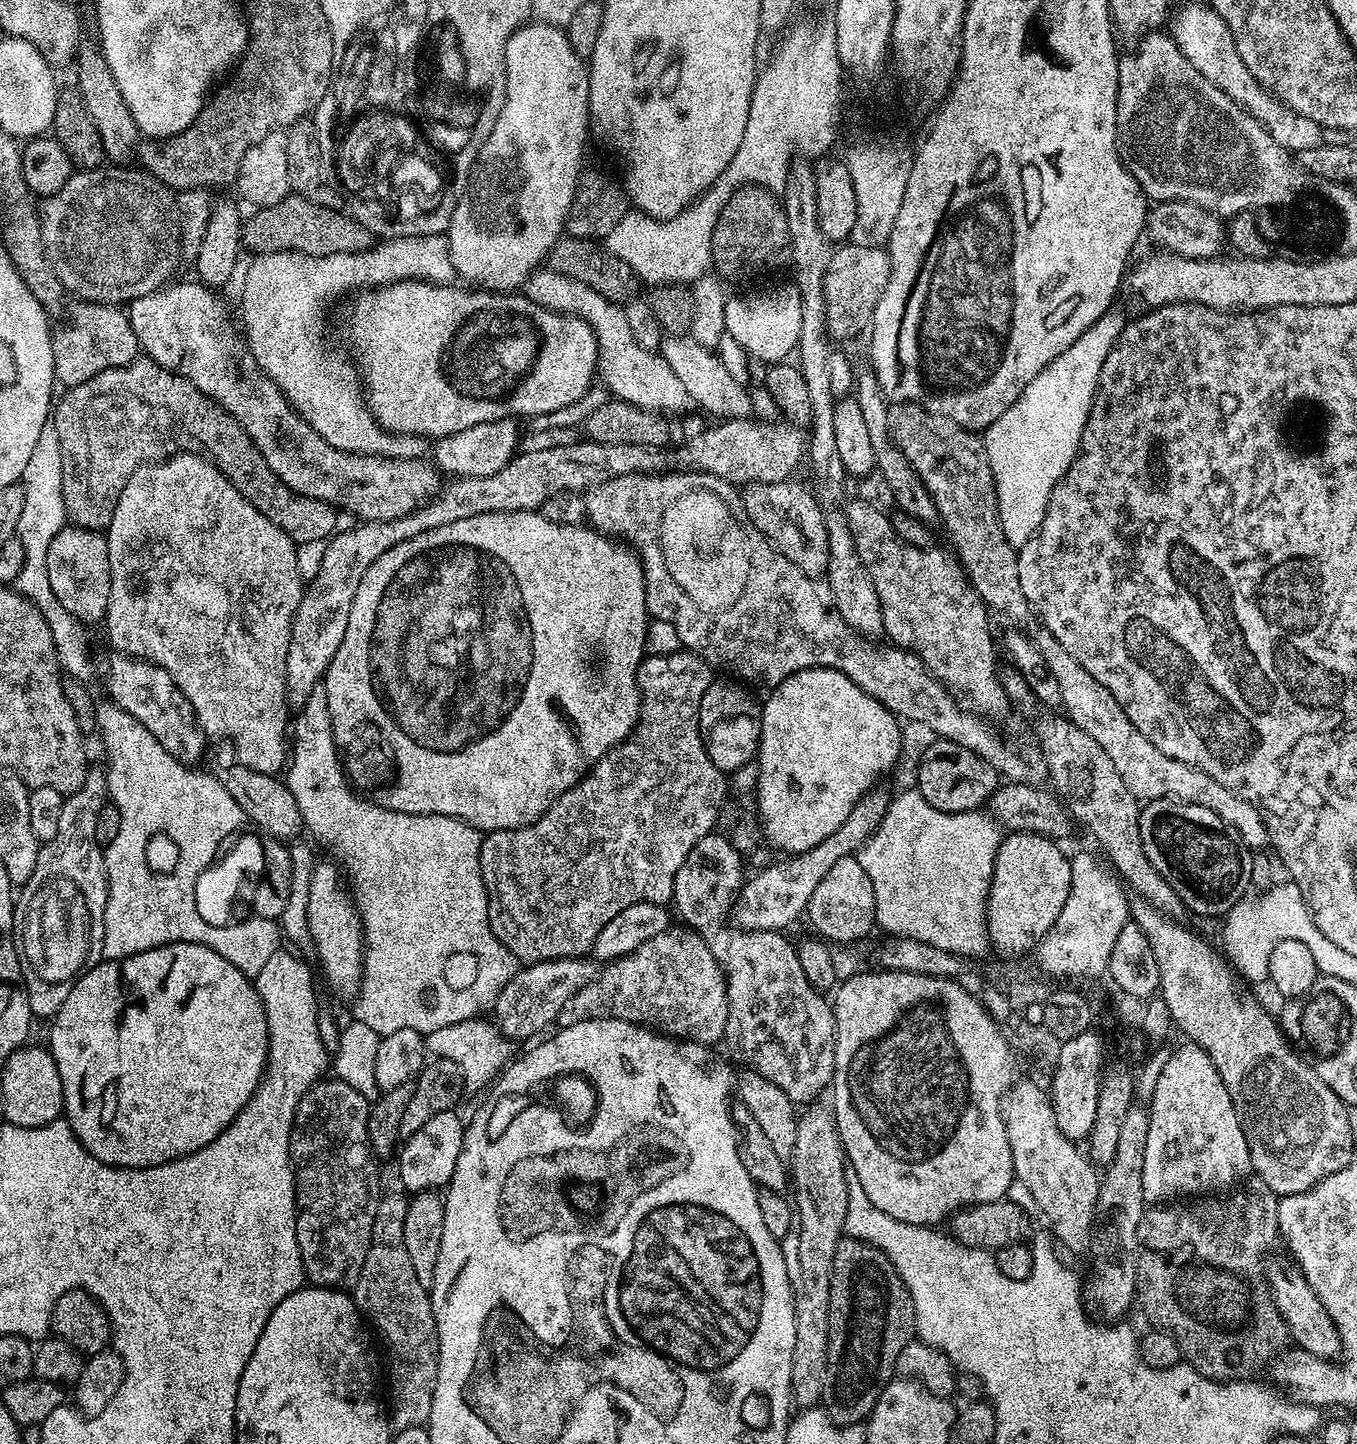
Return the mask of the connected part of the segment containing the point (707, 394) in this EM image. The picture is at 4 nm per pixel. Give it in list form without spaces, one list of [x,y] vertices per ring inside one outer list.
[[[672,334],[663,341],[662,357],[674,370],[674,374],[682,382],[688,400],[696,403],[704,412],[712,416],[720,416],[721,421],[748,420],[752,415],[752,400],[748,392],[736,381],[736,376],[716,357],[716,354],[706,346],[698,346],[687,335]]]

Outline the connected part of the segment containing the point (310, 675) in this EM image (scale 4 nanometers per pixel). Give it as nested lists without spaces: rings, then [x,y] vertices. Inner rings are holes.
[[[392,520],[390,523],[360,522],[349,532],[341,531],[323,549],[321,569],[312,581],[307,583],[304,597],[296,611],[292,623],[292,637],[288,657],[286,658],[286,686],[288,687],[288,702],[292,706],[304,705],[308,696],[321,687],[323,678],[328,673],[334,654],[338,654],[338,646],[342,646],[342,638],[346,634],[346,622],[350,622],[350,606],[354,606],[354,594],[358,594],[358,586],[362,586],[360,572],[366,574],[386,550],[402,543],[402,521]],[[340,536],[340,537],[339,537]],[[340,548],[344,548],[344,560],[348,560],[348,572],[340,572],[336,576],[336,564],[344,564],[340,560]],[[352,568],[360,568],[356,576],[352,576]],[[340,580],[340,584],[336,584]],[[344,580],[352,580],[348,584],[348,592],[336,592],[336,588],[344,588]]]

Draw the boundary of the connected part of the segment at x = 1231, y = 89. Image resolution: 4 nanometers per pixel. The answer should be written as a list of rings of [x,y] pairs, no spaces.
[[[1207,3],[1188,4],[1177,12],[1175,9],[1170,20],[1170,35],[1178,50],[1186,54],[1186,59],[1194,66],[1194,70],[1198,70],[1202,78],[1214,82],[1214,86],[1218,86],[1218,90],[1222,90],[1226,98],[1246,109],[1268,131],[1270,138],[1278,142],[1278,146],[1293,154],[1307,154],[1321,147],[1320,125],[1310,118],[1302,118],[1291,112],[1284,103],[1260,85],[1258,78],[1254,78],[1250,70],[1246,70],[1246,62],[1242,62],[1242,54],[1238,54],[1238,46],[1234,44],[1230,26],[1226,26],[1226,22],[1222,22],[1219,14]]]

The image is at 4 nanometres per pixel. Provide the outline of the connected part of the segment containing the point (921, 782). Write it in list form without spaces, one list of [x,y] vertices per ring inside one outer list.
[[[939,738],[920,756],[920,765],[916,768],[915,787],[939,812],[974,812],[983,809],[991,801],[997,788],[1002,783],[1000,773],[986,762],[986,758],[978,758],[974,750],[966,750],[966,746],[958,746],[958,742],[950,742]]]

